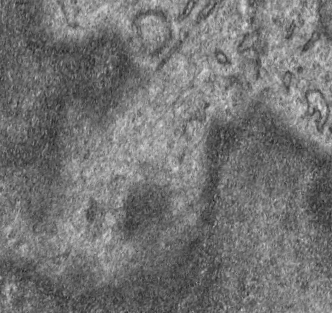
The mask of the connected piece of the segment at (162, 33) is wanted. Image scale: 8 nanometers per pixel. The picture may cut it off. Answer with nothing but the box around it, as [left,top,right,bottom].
[136,14,170,51]

